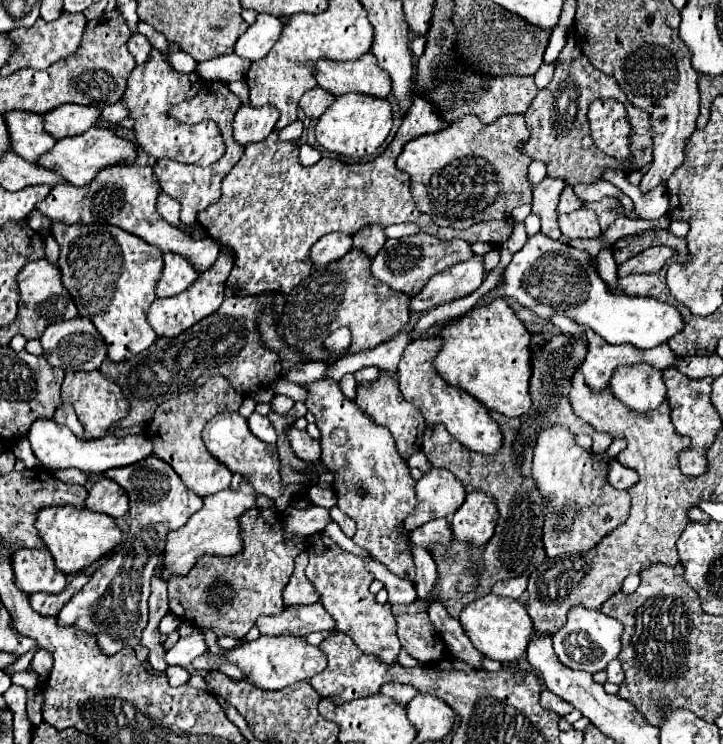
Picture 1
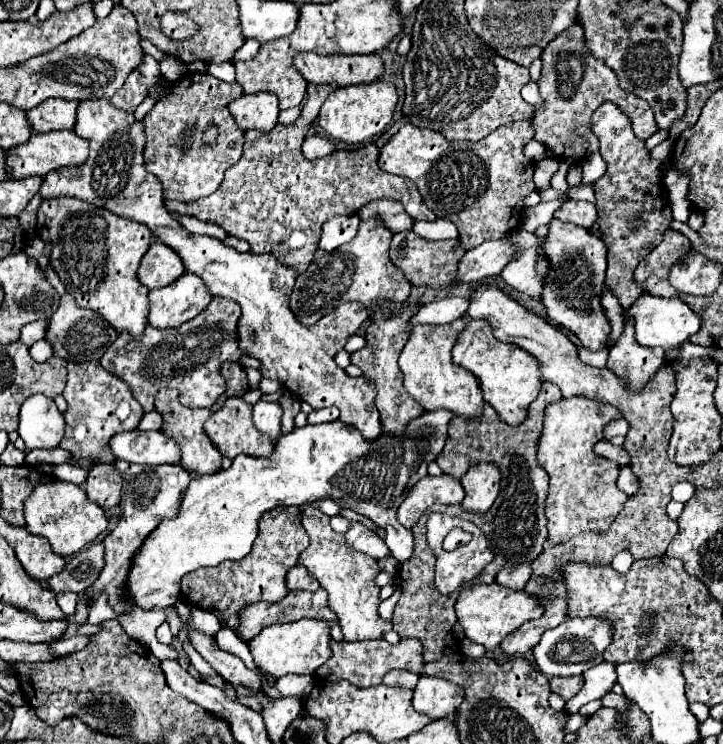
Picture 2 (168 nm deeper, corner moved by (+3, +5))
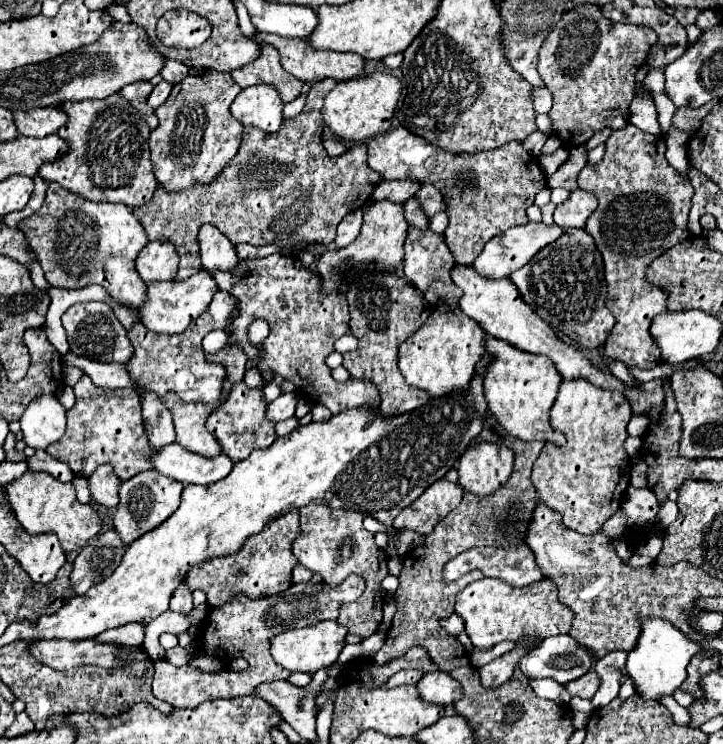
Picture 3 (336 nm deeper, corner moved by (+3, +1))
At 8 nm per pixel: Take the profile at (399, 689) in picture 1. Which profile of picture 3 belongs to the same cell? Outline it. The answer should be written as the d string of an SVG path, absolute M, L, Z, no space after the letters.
M403 669L399 673L395 673L389 681L387 681L387 687L399 687L399 685L415 685L419 679L423 677L421 671L417 669Z

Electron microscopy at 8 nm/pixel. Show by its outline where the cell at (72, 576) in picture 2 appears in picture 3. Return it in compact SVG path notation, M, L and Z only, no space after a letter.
M107 531L91 539L73 561L69 583L75 595L85 595L93 585L111 577L123 553L125 545L115 531Z

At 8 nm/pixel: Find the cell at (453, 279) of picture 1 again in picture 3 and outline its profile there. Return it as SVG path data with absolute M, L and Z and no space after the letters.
M527 223L527 225L519 225L519 227L511 227L509 231L501 233L499 237L491 239L483 251L479 253L479 257L473 261L473 271L477 271L479 275L487 277L487 279L503 279L509 277L511 271L527 265L531 261L531 257L541 251L545 245L553 243L555 239L559 239L559 235L563 233L561 227L557 225L545 225L545 223Z

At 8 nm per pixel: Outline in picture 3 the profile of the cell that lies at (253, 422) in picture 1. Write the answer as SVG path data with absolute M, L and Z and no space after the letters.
M283 393L279 395L273 403L267 403L267 411L265 417L273 423L277 421L285 421L289 417L295 415L295 405L297 405L297 393Z

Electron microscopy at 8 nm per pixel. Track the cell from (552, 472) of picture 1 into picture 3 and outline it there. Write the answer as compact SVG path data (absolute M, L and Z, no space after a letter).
M585 379L561 383L559 395L551 407L551 427L555 431L561 431L567 437L567 443L563 447L553 443L545 445L539 459L533 465L531 479L539 493L539 501L557 511L563 517L565 527L583 535L593 535L599 533L605 521L619 511L625 487L629 485L629 455L623 449L629 421L631 421L631 407L621 393L599 389Z

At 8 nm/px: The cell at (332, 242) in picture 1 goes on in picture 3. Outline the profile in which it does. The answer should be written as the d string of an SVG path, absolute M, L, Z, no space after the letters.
M361 209L345 215L345 219L337 225L337 237L335 237L335 245L341 249L341 247L347 247L351 241L355 241L355 237L359 235L361 231Z

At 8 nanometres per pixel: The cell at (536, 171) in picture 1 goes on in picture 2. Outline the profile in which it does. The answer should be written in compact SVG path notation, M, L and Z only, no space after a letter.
M531 139L525 147L525 157L531 159L531 161L541 161L543 159L543 151L545 151L545 145L537 139Z

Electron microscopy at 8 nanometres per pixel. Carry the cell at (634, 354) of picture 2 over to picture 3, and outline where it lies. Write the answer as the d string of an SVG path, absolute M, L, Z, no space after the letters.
M629 125L621 131L613 131L605 141L605 157L599 165L585 165L579 173L579 187L593 193L599 199L599 207L587 219L585 231L595 239L597 249L603 255L605 263L605 281L607 281L607 297L605 307L615 315L617 323L605 341L607 357L619 359L625 365L635 365L641 369L653 369L661 363L661 355L653 341L649 341L649 323L653 315L667 311L665 299L667 295L645 281L647 265L659 257L669 247L687 239L687 215L691 207L693 187L687 179L677 175L665 158L666 145L662 135L649 135L635 125Z

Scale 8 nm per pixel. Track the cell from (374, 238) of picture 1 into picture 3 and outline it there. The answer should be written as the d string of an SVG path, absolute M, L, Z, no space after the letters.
M409 199L403 203L403 211L405 211L405 221L411 225L411 227L419 227L419 229L427 229L429 225L429 219L425 219L425 215L421 215L419 207L417 207L417 199Z

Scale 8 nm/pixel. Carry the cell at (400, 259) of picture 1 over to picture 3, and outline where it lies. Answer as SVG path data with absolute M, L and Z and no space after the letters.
M409 227L403 249L405 249L403 271L405 271L405 277L411 281L411 285L417 287L431 305L457 305L463 291L451 279L451 271L455 267L455 257L449 251L445 239L441 235L435 235L429 229L421 231L421 229Z

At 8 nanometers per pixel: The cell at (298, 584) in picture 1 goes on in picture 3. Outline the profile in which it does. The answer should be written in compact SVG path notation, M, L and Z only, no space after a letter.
M295 565L293 569L293 583L321 583L321 577L303 565Z

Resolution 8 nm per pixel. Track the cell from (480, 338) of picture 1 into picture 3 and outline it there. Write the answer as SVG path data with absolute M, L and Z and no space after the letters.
M495 337L485 339L485 349L489 355L489 365L483 371L483 387L489 413L497 419L497 423L513 437L521 441L551 441L557 445L565 445L565 435L557 433L549 425L549 409L557 397L557 389L561 383L561 375L551 363L551 359L525 353L505 341Z

